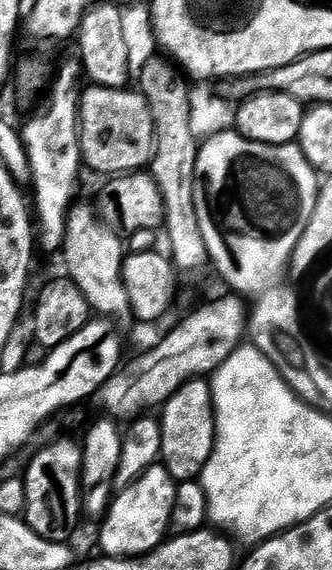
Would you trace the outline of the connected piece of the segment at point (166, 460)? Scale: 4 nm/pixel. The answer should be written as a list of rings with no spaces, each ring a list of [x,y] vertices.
[[[205,378],[187,381],[160,409],[159,419],[163,434],[160,463],[175,481],[197,480],[216,444],[216,415],[210,381]]]

